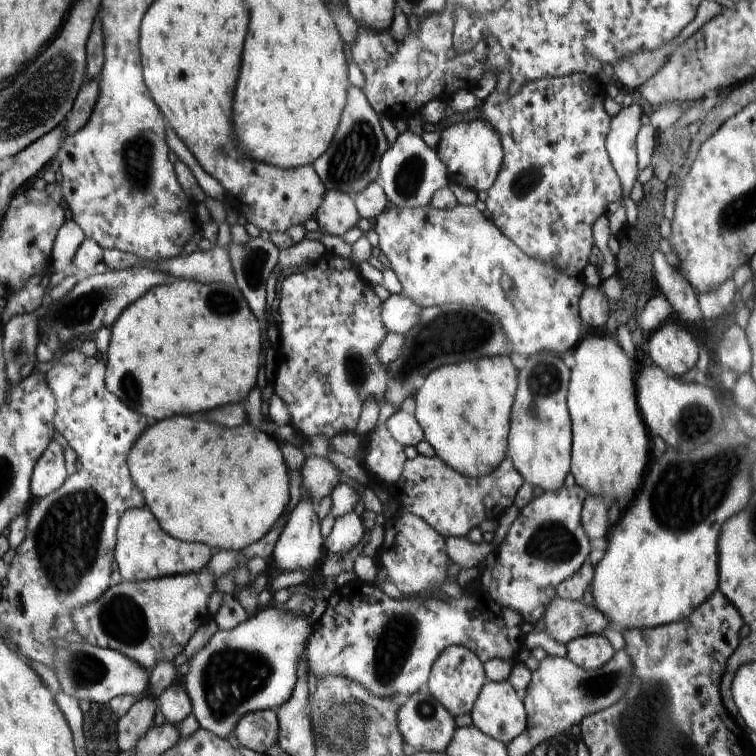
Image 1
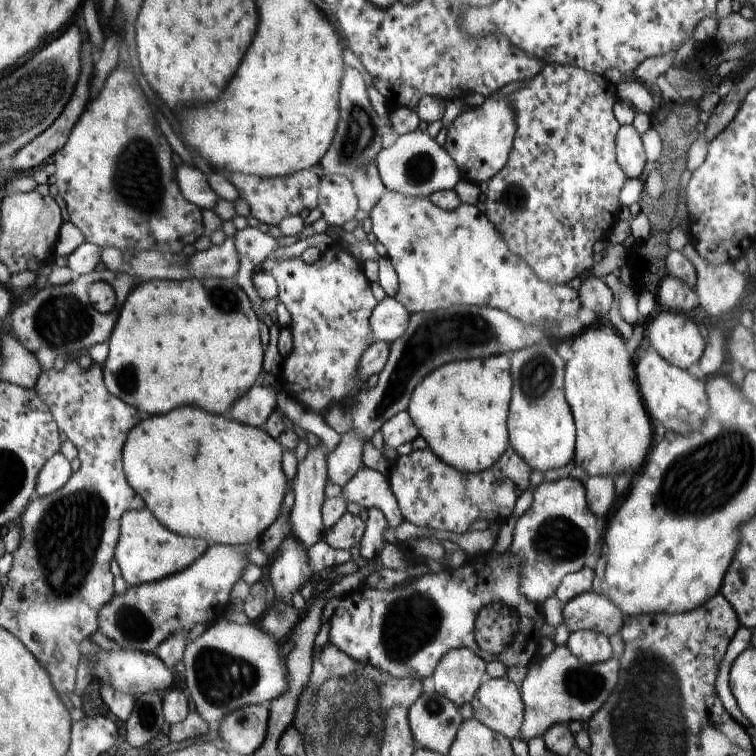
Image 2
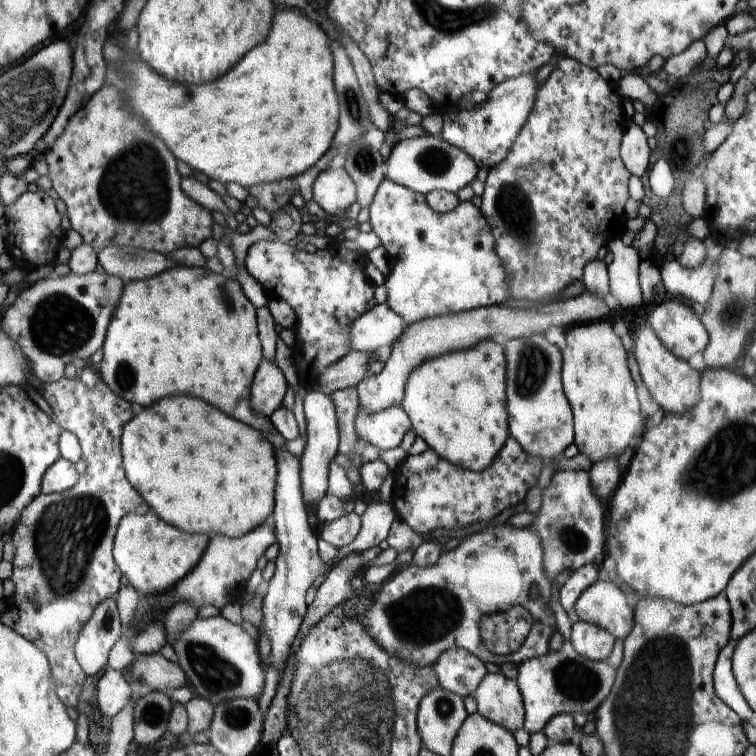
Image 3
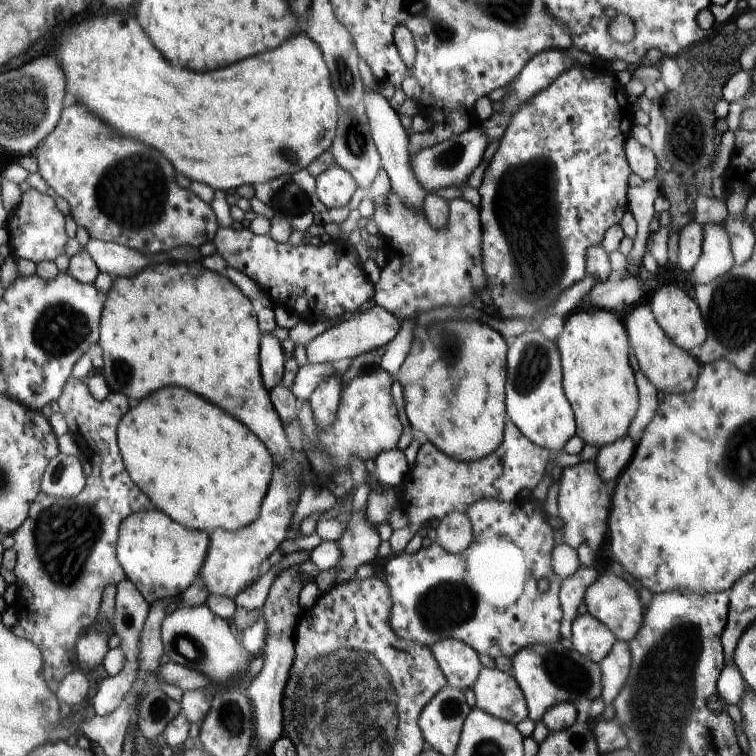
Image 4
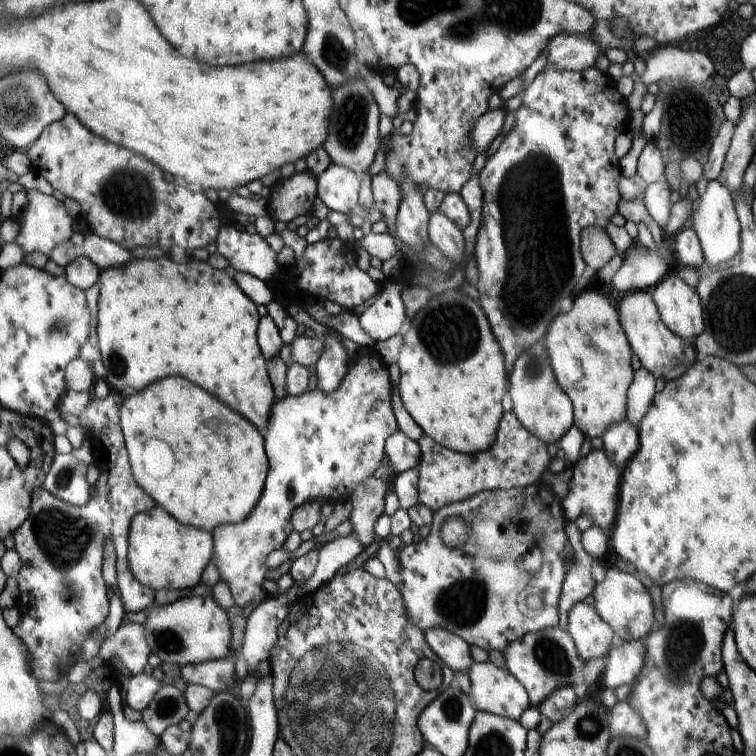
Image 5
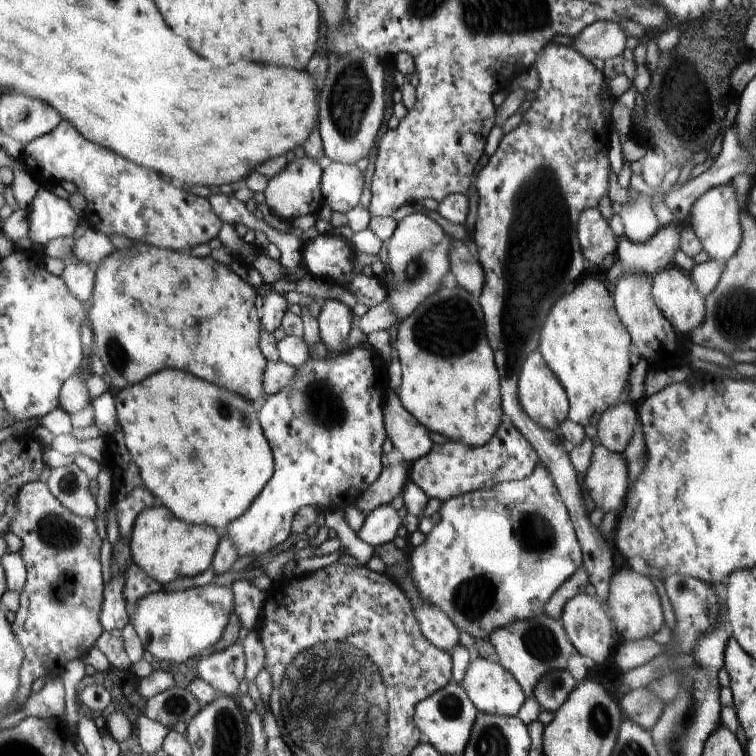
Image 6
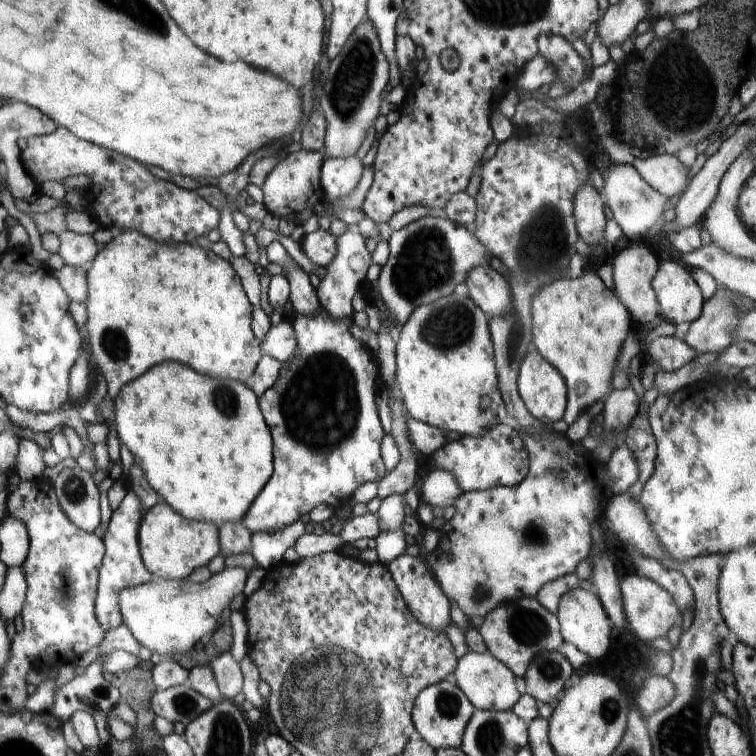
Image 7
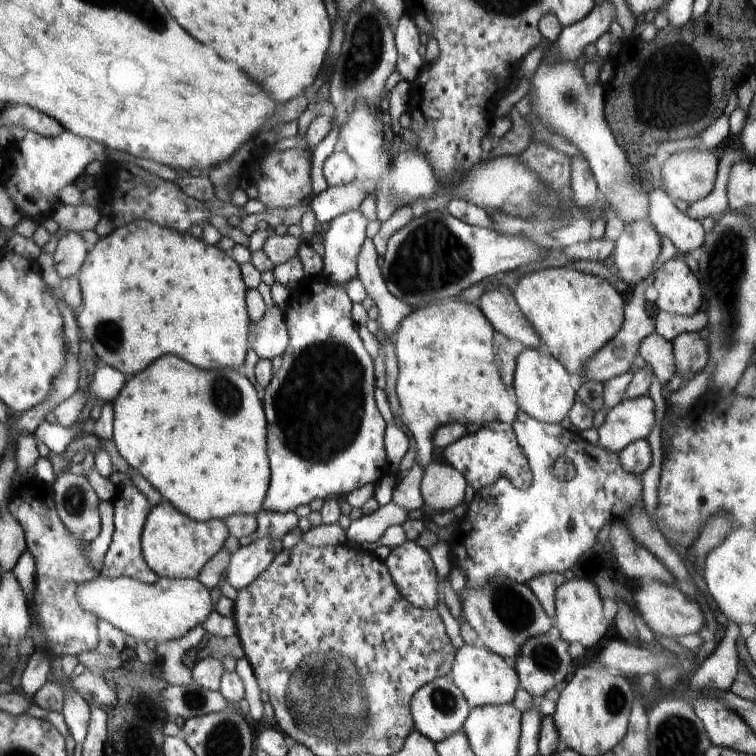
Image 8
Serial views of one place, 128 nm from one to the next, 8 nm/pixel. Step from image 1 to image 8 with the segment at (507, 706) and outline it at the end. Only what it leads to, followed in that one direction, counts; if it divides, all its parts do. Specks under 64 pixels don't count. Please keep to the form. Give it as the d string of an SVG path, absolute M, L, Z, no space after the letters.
M465 644L460 648L459 654L456 655L452 678L462 690L471 708L510 704L514 700L518 687L522 686L514 665L483 644L480 647Z

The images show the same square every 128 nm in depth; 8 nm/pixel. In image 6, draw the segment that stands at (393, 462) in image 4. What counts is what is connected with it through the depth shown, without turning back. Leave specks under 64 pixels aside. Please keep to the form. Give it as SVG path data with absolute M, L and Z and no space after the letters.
M388 388L388 400L385 407L388 438L393 442L404 462L410 466L422 458L434 444L427 431L401 403L399 396Z

